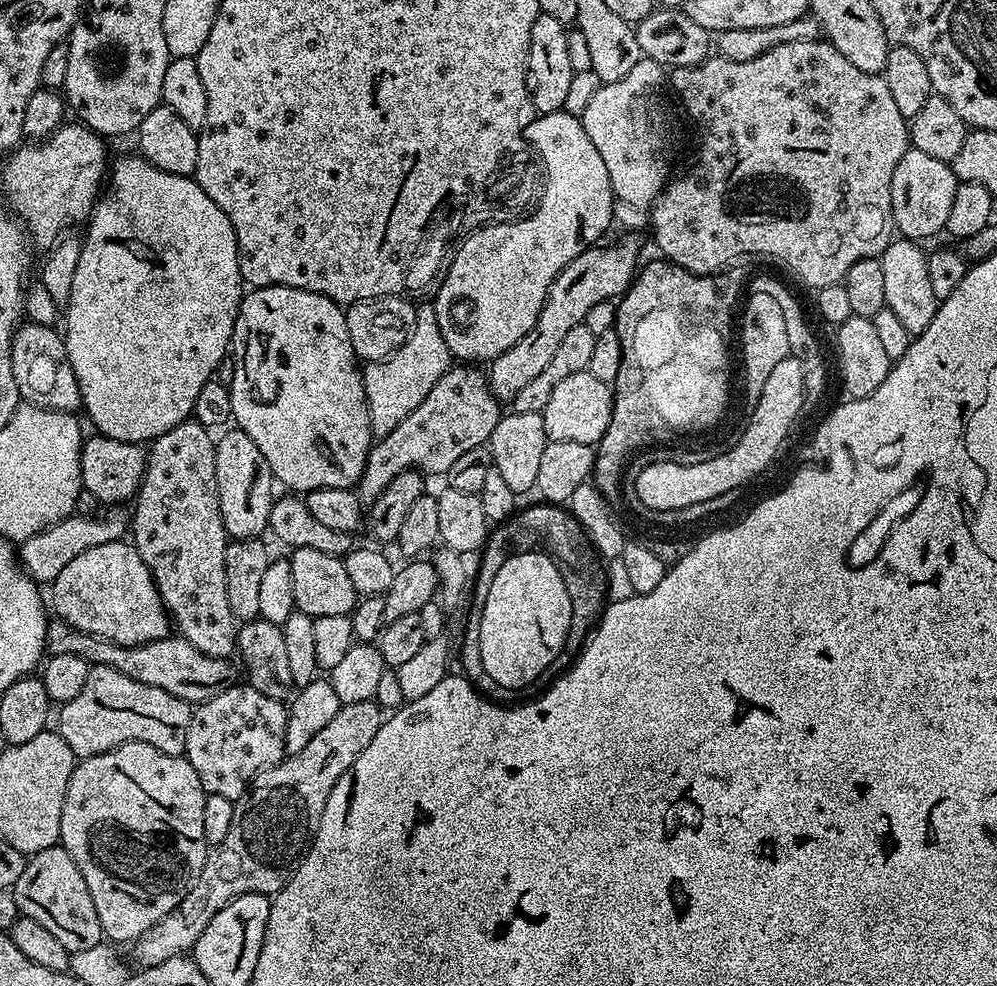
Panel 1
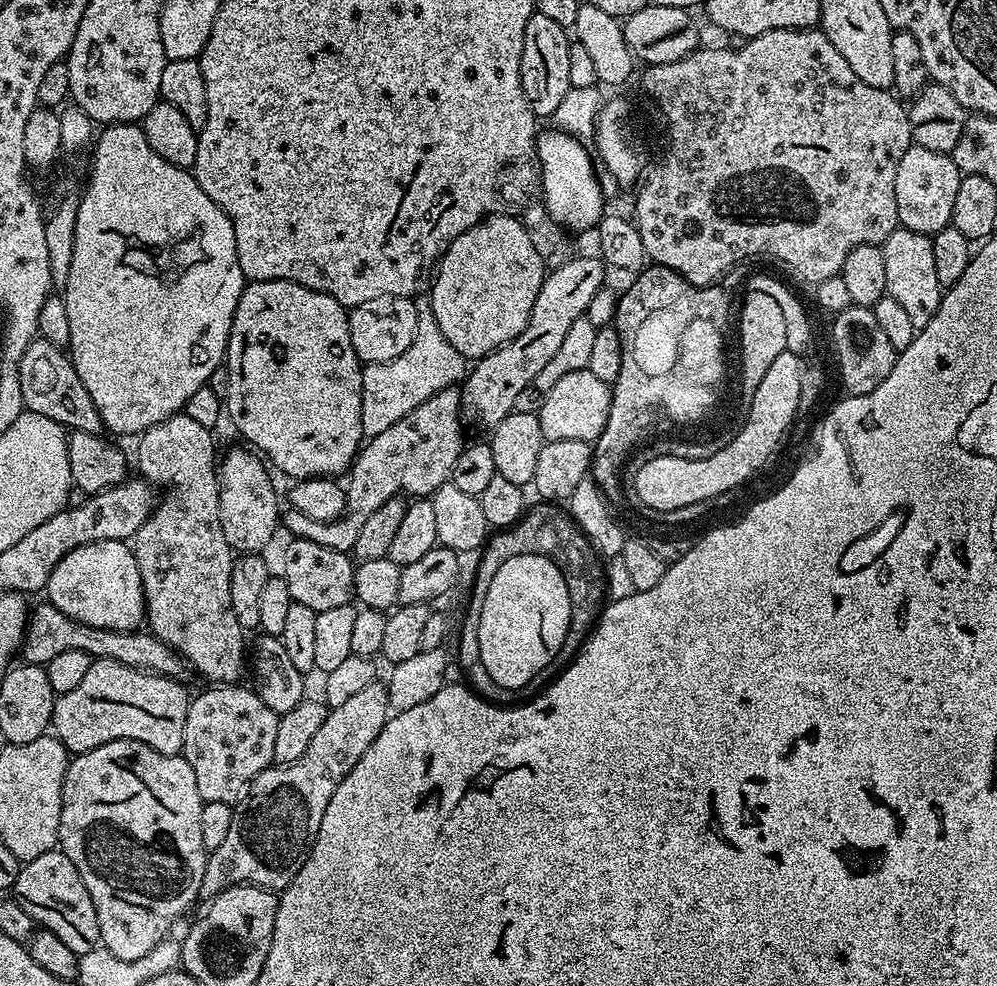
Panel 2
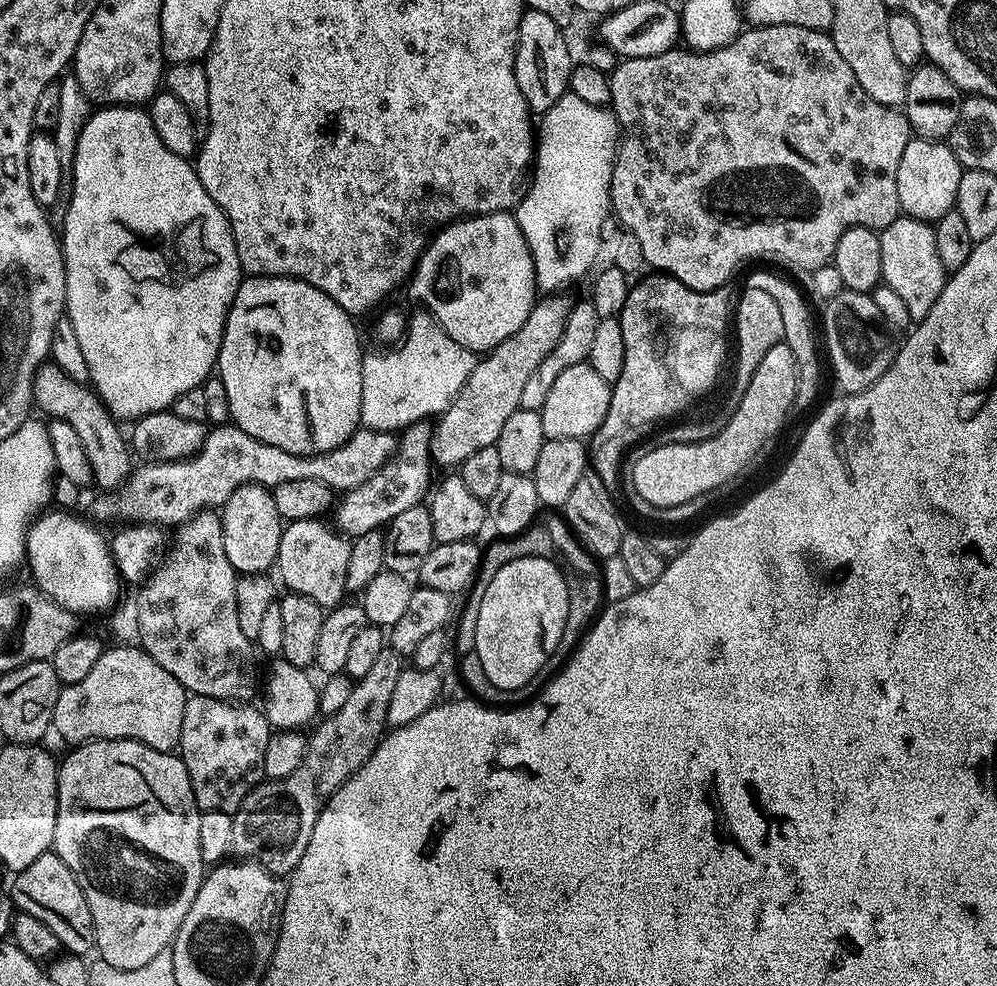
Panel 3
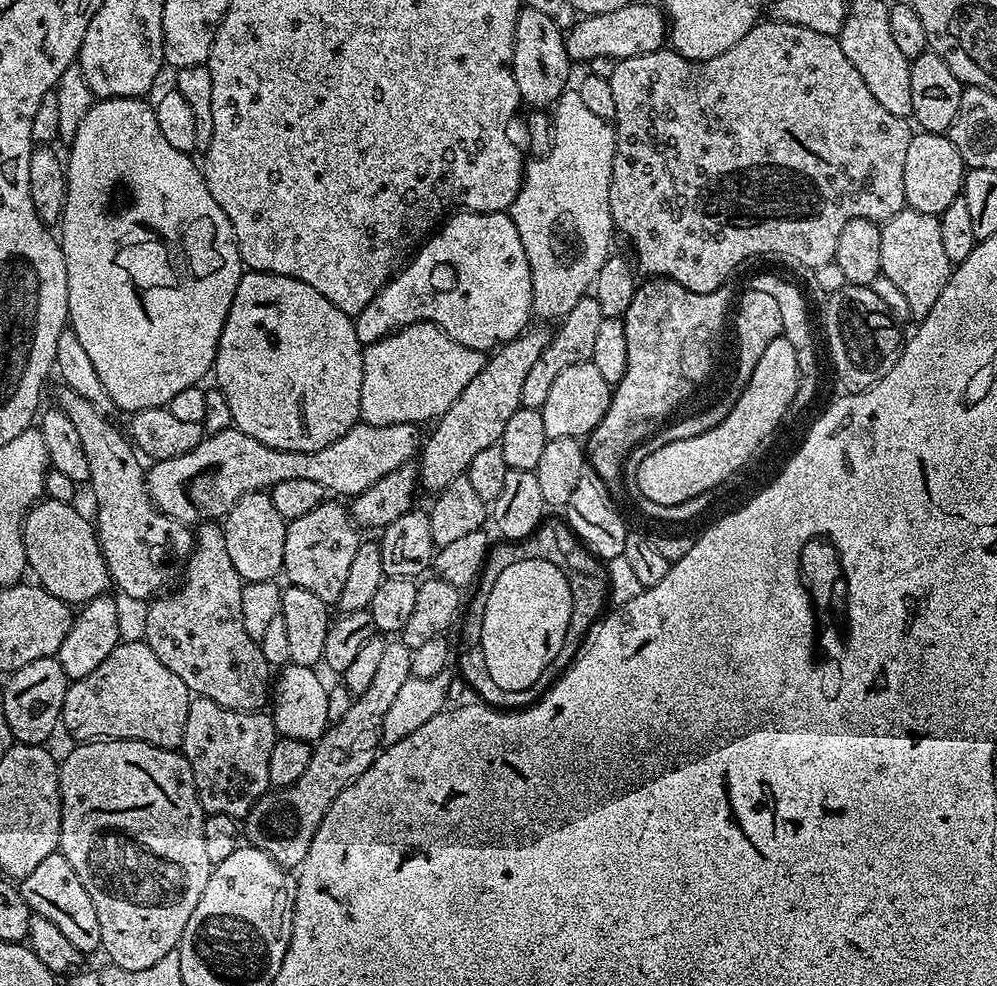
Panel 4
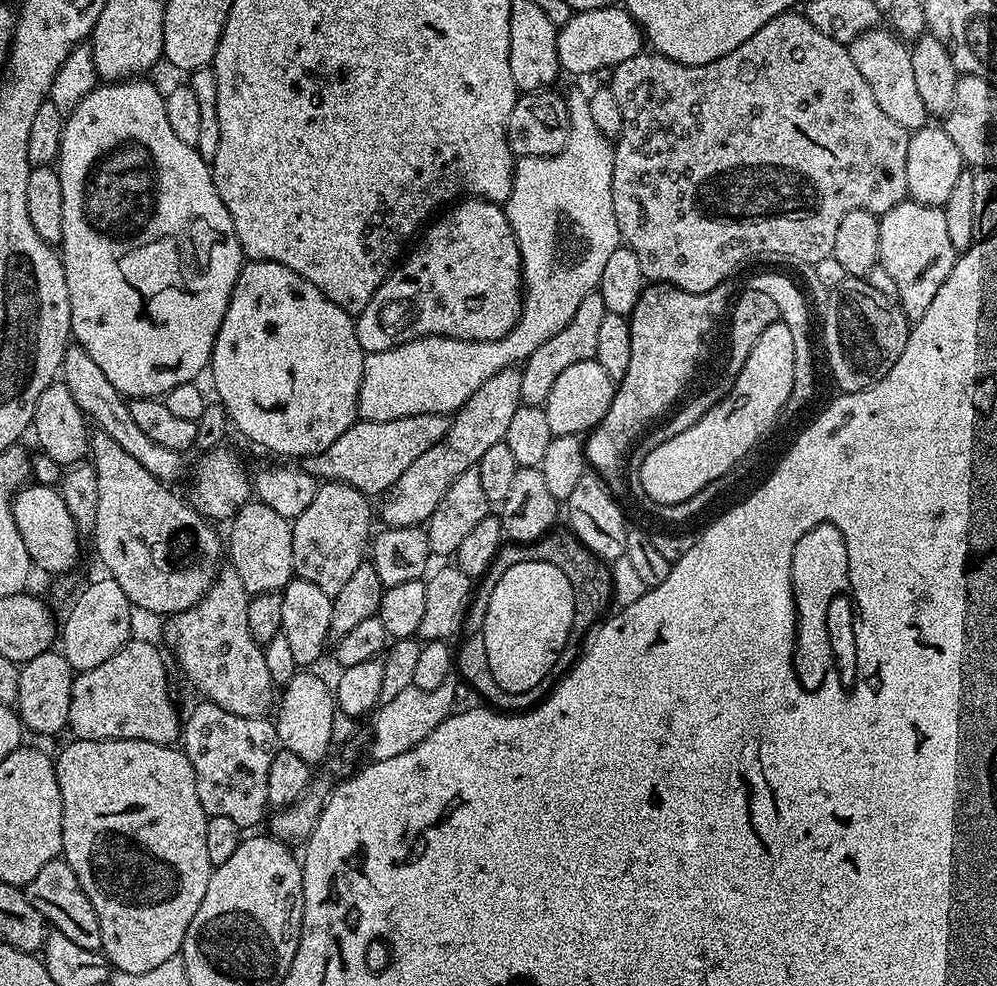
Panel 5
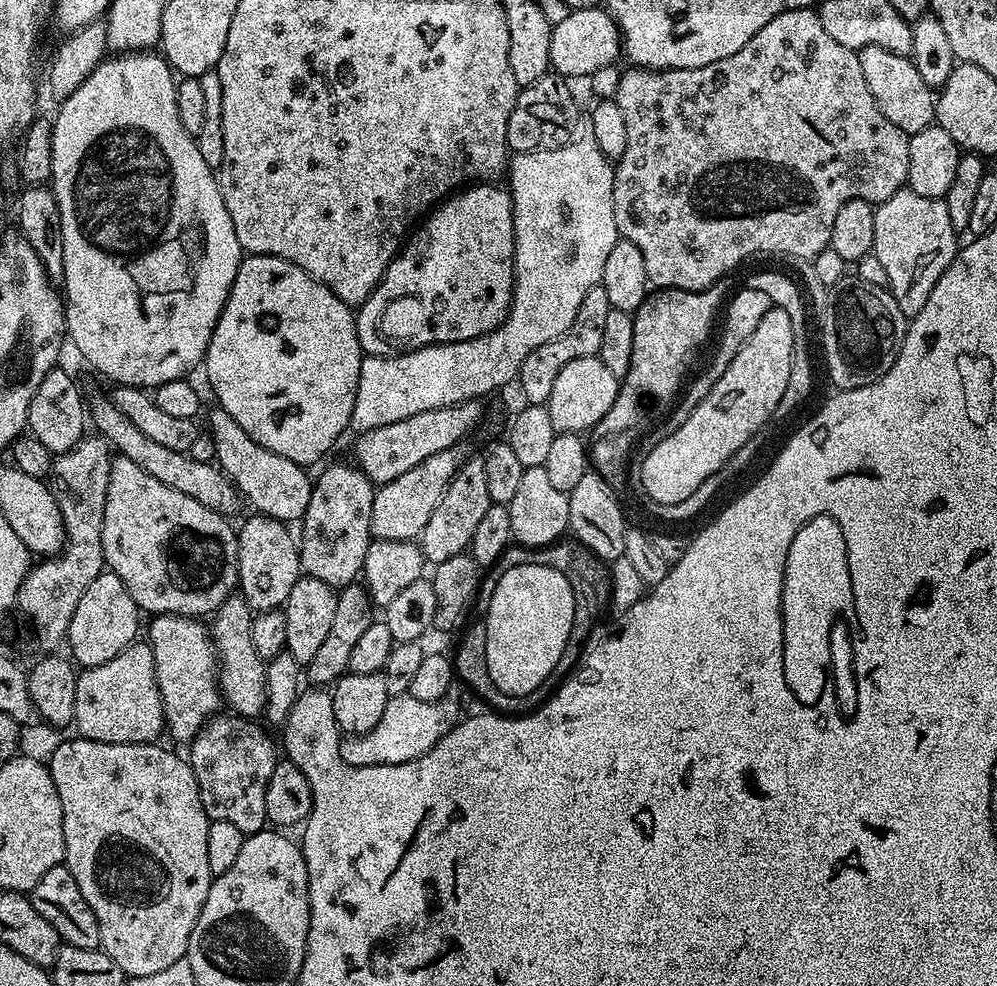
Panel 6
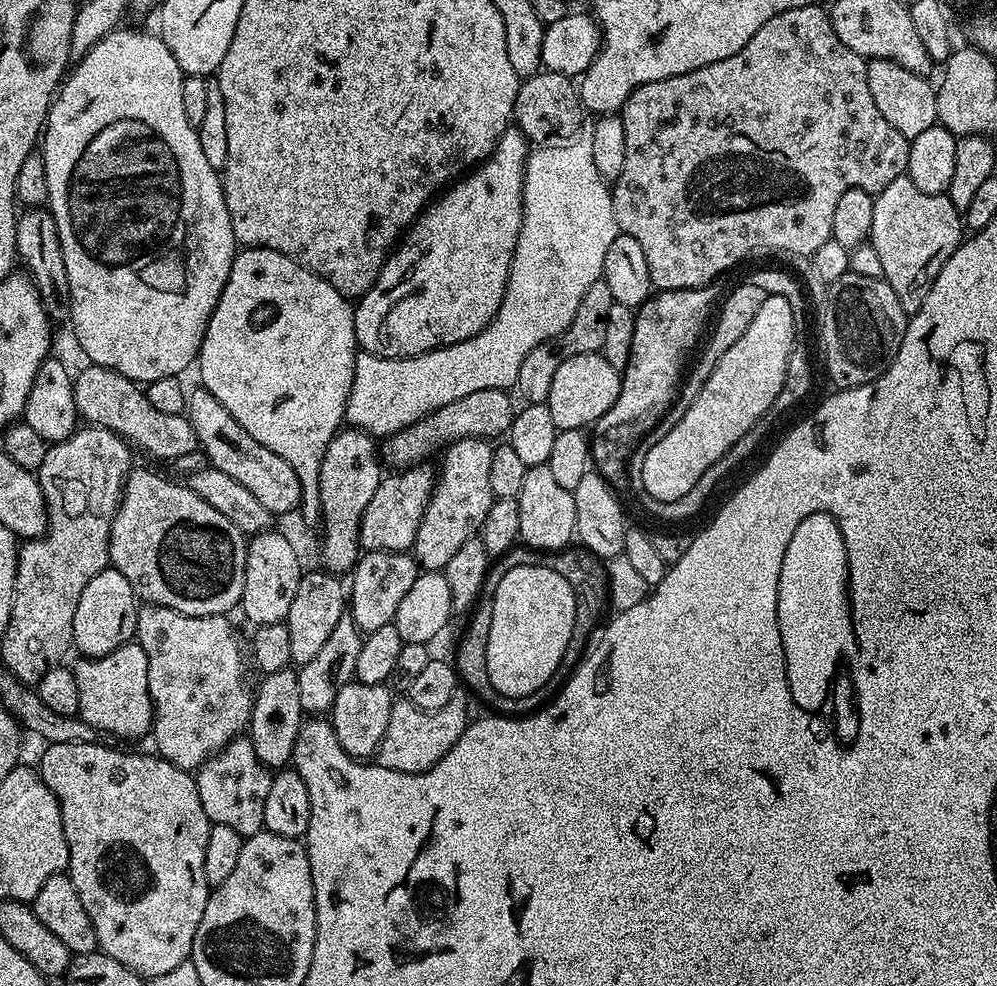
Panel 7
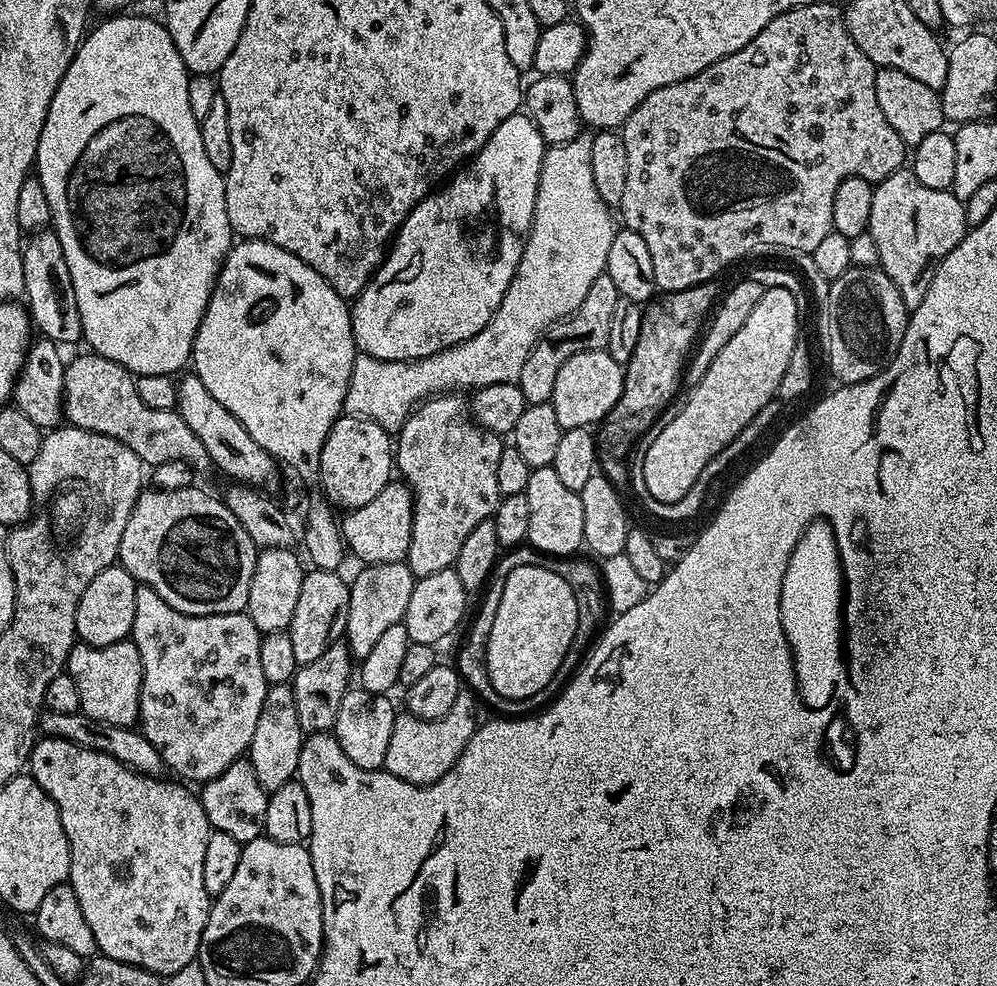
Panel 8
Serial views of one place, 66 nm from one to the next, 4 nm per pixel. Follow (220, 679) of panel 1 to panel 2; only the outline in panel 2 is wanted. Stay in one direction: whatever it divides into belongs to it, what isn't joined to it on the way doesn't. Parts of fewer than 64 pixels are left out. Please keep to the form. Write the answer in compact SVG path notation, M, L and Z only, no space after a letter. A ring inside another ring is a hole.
M41 602L31 609L28 617L28 627L24 634L22 645L22 660L26 664L46 666L50 658L65 650L82 650L82 654L91 656L93 660L113 660L122 662L122 666L136 668L140 672L151 672L154 676L179 677L180 671L186 668L180 655L166 642L152 635L147 630L135 632L107 632L98 626L86 626L55 608L53 604Z

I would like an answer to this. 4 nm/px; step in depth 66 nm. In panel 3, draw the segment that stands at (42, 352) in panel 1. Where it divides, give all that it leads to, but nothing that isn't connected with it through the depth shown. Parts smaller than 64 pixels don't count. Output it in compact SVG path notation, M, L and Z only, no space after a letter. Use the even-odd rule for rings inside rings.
M45 362L33 374L30 387L32 403L37 409L40 407L45 412L43 413L45 417L61 420L69 426L74 426L84 447L84 453L92 466L95 483L97 485L100 483L99 487L104 490L120 487L128 479L134 467L134 460L130 455L130 444L125 433L124 436L120 433L121 425L116 417L110 415L108 407L100 401L95 391L87 383L70 378L70 374L66 374L57 364L51 362Z

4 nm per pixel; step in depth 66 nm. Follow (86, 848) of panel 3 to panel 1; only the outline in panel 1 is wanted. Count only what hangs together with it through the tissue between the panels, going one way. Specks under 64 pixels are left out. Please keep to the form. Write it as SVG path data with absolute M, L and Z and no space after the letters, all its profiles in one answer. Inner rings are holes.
M126 742L109 752L97 756L85 756L77 763L70 774L70 782L66 786L66 798L62 802L60 844L68 851L70 858L78 862L78 870L82 870L82 878L86 878L90 898L94 898L94 910L98 910L98 922L109 941L135 942L139 936L146 934L146 930L150 930L150 926L154 926L163 916L170 914L170 910L174 910L178 902L182 902L182 898L190 894L194 882L198 882L198 874L202 874L202 866L206 862L210 847L202 830L202 806L205 795L198 774L194 774L194 766L190 766L190 762L184 756L162 754L162 750L154 750L154 746L146 746L146 742Z

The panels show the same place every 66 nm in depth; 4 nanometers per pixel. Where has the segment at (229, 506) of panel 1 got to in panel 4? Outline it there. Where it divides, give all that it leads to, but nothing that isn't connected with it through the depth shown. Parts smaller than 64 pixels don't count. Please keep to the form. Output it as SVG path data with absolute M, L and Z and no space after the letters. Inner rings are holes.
M267 491L242 494L228 515L223 517L222 527L226 538L226 554L230 554L230 562L234 562L234 570L238 570L241 580L262 582L276 580L281 575L288 525L282 514L274 510L274 502Z

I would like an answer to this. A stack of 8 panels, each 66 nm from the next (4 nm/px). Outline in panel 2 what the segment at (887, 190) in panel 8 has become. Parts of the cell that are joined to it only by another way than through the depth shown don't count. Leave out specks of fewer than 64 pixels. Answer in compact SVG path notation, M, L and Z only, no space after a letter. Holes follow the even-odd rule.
M897 226L882 247L886 258L886 294L906 310L917 330L924 328L930 318L934 318L942 295L942 286L934 267L932 236Z

